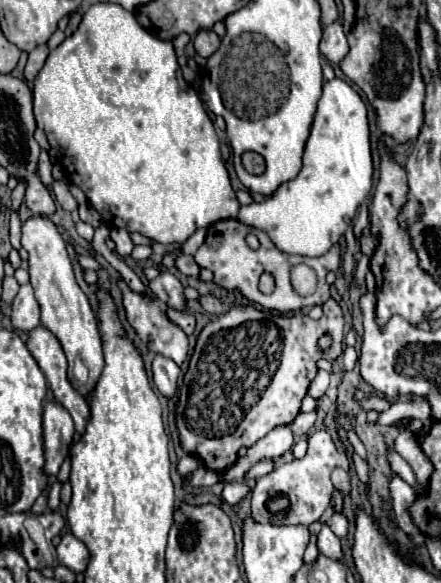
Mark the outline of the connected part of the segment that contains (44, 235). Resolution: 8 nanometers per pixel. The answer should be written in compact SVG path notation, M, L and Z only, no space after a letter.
M28 217L22 223L22 247L30 255L28 257L30 269L28 271L30 271L30 283L36 291L36 299L38 299L40 311L42 311L40 321L46 329L50 329L58 337L60 345L68 357L70 371L72 371L76 359L80 359L88 367L90 377L84 385L78 387L78 391L84 397L88 397L90 391L94 389L94 383L98 381L98 377L102 373L102 367L104 367L102 341L100 341L98 321L94 317L90 301L74 279L74 271L72 271L70 257L66 253L64 239L58 233L56 225L48 217Z

